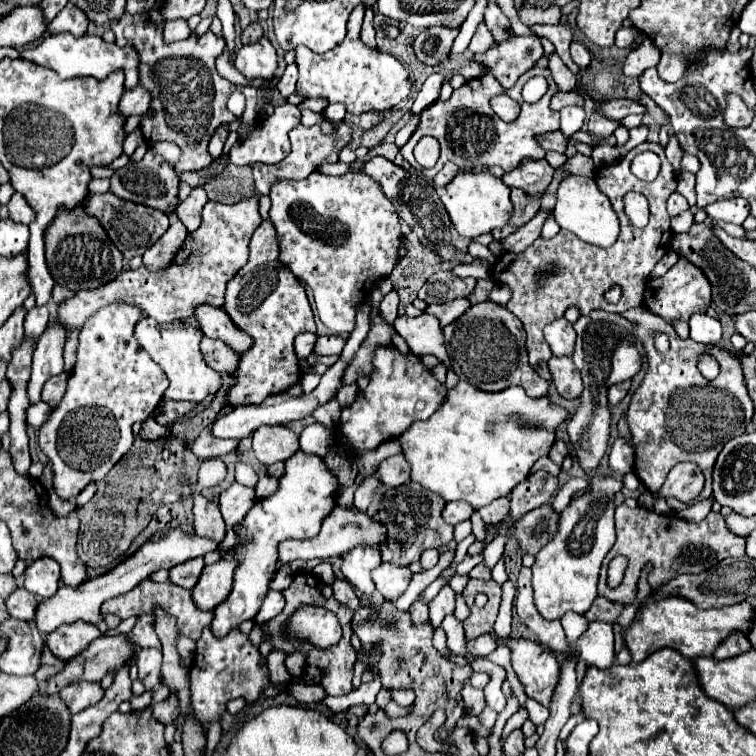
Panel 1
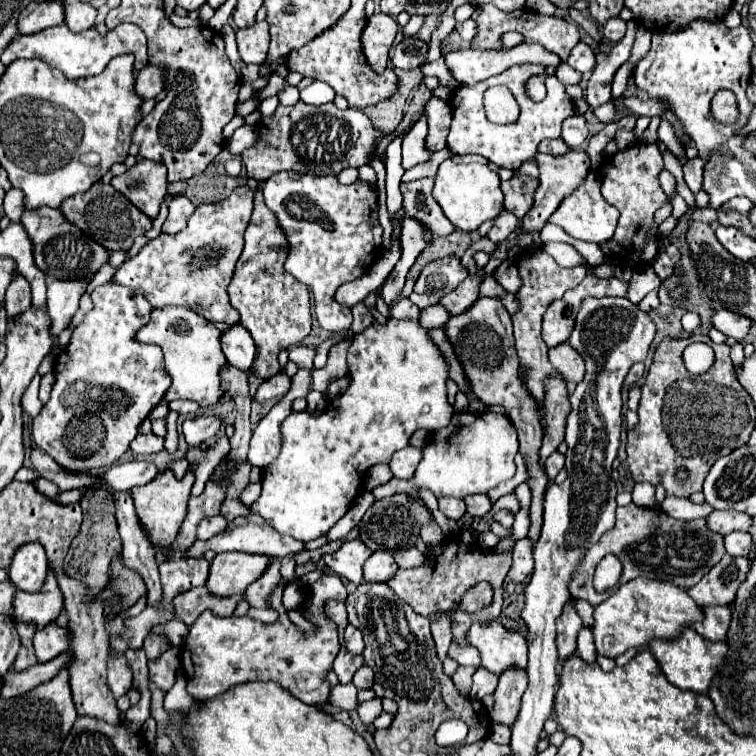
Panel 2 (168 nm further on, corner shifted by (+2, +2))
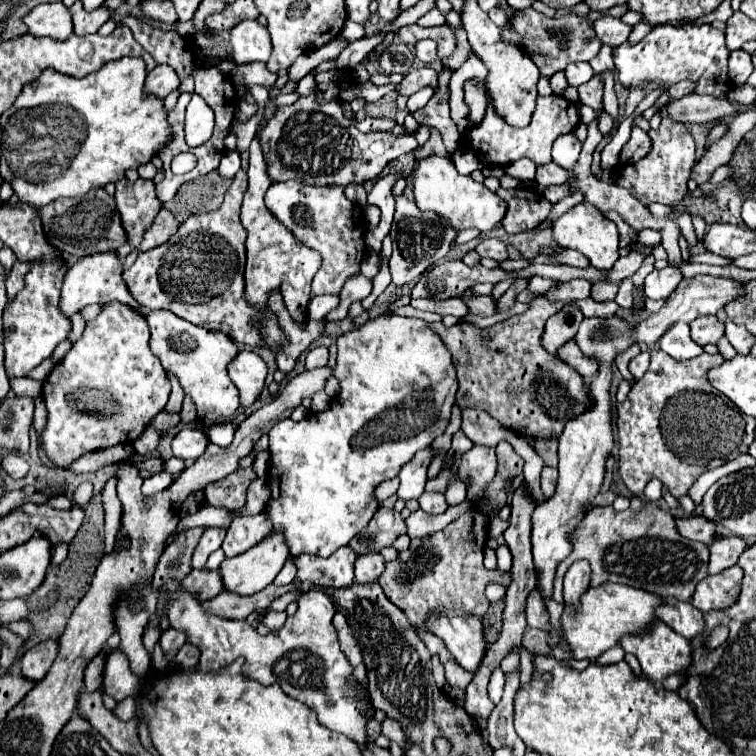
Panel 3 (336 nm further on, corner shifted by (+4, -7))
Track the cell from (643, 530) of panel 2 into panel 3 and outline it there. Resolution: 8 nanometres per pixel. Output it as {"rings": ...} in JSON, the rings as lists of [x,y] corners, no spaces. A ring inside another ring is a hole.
{"rings":[[[644,503],[646,505],[640,513],[632,513],[632,509],[616,513],[612,507],[596,507],[586,515],[578,531],[570,533],[574,551],[556,569],[556,603],[563,603],[564,573],[578,559],[586,559],[592,567],[590,587],[598,587],[602,583],[626,583],[660,597],[674,597],[678,601],[692,599],[696,585],[708,577],[708,545],[682,539],[670,511],[662,509],[658,503]]]}

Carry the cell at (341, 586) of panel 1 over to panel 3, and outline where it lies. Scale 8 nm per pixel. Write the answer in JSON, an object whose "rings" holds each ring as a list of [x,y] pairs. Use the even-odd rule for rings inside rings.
{"rings":[[[166,581],[164,587],[172,593],[168,603],[170,627],[186,631],[188,643],[200,649],[198,671],[222,671],[228,663],[244,657],[242,673],[262,685],[278,683],[286,695],[306,703],[316,711],[318,721],[338,733],[344,733],[358,745],[366,739],[366,719],[372,717],[372,707],[368,705],[368,691],[364,685],[356,683],[352,677],[352,667],[338,647],[336,629],[332,617],[336,613],[334,601],[322,589],[308,589],[298,599],[300,607],[296,615],[286,619],[286,625],[268,635],[260,635],[246,621],[228,621],[202,611],[200,601],[190,593],[182,593],[178,581]]]}

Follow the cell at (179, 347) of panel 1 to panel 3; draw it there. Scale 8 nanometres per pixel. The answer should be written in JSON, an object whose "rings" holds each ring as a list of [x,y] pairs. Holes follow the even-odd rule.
{"rings":[[[150,311],[146,321],[152,333],[149,341],[152,353],[162,361],[162,367],[166,371],[178,377],[184,393],[192,397],[198,411],[198,419],[202,421],[230,419],[240,407],[238,387],[234,387],[226,371],[226,365],[238,353],[232,339],[222,331],[206,331],[202,327],[196,327],[170,311]]]}

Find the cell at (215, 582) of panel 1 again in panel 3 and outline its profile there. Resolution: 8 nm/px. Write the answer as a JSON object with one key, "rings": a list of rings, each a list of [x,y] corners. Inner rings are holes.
{"rings":[[[274,531],[268,539],[264,539],[260,545],[252,547],[250,551],[222,561],[220,575],[222,575],[224,589],[230,593],[236,593],[236,595],[252,595],[256,591],[262,591],[266,585],[270,585],[274,581],[274,577],[280,573],[280,569],[284,567],[288,557],[290,557],[290,553],[288,553],[288,547],[286,547],[280,531]]]}

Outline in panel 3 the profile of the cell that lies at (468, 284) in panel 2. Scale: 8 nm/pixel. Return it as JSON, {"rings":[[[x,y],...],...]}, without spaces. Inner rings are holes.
{"rings":[[[472,289],[466,291],[460,299],[468,305],[468,311],[470,311],[472,315],[488,317],[488,315],[494,315],[494,313],[496,313],[494,299],[492,299],[492,297],[484,297],[484,295],[474,295]]]}

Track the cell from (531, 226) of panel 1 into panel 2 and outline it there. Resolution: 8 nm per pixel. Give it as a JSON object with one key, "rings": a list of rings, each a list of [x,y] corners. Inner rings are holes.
{"rings":[[[570,150],[560,158],[552,158],[548,154],[536,154],[534,162],[538,164],[538,170],[540,170],[540,188],[538,188],[538,194],[534,196],[532,210],[522,218],[522,232],[540,230],[548,222],[550,214],[560,206],[560,202],[582,184],[582,180],[588,176],[588,170],[590,170],[590,158],[586,150]]]}

